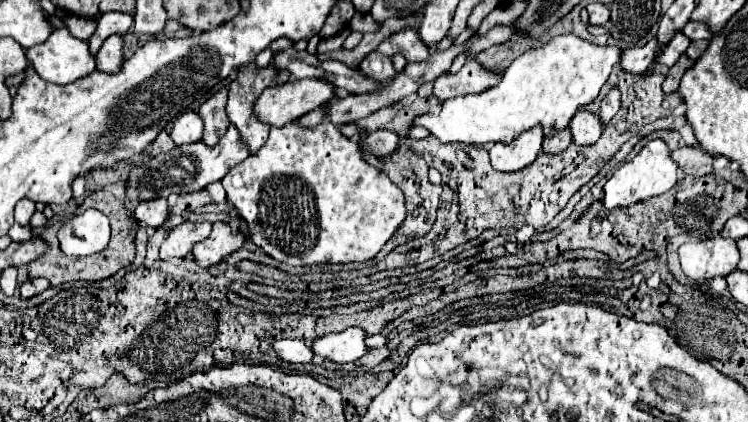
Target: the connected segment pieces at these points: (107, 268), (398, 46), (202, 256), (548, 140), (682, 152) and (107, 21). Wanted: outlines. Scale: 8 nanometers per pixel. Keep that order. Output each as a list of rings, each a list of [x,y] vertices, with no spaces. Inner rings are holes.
[[[97,188],[93,190],[85,200],[83,204],[77,208],[79,212],[87,210],[87,208],[97,208],[101,210],[109,220],[111,220],[111,242],[109,246],[99,252],[99,254],[93,254],[89,258],[69,258],[65,254],[59,252],[59,244],[57,244],[57,230],[68,220],[64,218],[58,223],[47,226],[39,238],[43,238],[43,242],[49,244],[49,250],[41,256],[41,258],[35,258],[35,262],[29,262],[27,268],[29,268],[29,278],[47,278],[51,282],[51,286],[61,286],[65,282],[75,282],[75,280],[83,280],[83,282],[101,282],[109,276],[113,276],[117,270],[129,266],[135,258],[135,222],[131,218],[131,212],[107,190],[107,188]]]
[[[415,28],[411,30],[401,30],[397,34],[393,34],[391,38],[387,38],[377,52],[385,54],[385,56],[393,56],[393,54],[403,54],[407,58],[407,62],[421,62],[429,58],[429,48],[421,42],[419,34]]]
[[[217,222],[217,224],[213,224],[209,238],[199,242],[191,250],[191,254],[201,268],[209,268],[213,264],[219,264],[231,252],[239,250],[243,246],[243,242],[245,242],[243,234],[231,234],[229,224]]]
[[[569,128],[561,130],[561,132],[551,132],[543,138],[543,148],[541,152],[543,154],[559,154],[563,150],[567,150],[571,144],[571,132]]]
[[[685,146],[685,148],[673,150],[671,158],[685,174],[691,174],[691,176],[707,176],[713,164],[713,158],[707,152],[703,152],[699,146],[691,146],[691,148]]]
[[[107,12],[99,16],[99,26],[95,30],[95,34],[91,36],[89,44],[91,44],[91,54],[97,54],[101,44],[113,36],[113,34],[125,34],[133,24],[133,18],[129,14],[121,14],[121,12]]]

